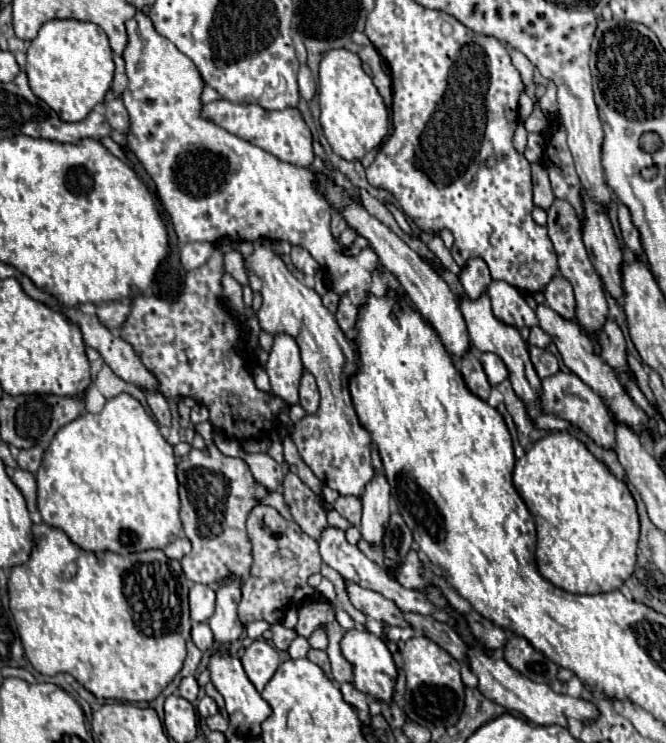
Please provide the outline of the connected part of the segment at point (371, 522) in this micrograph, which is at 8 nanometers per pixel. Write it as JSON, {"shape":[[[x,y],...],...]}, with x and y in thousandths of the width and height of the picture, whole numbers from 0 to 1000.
{"shape":[[[563,637],[551,650],[542,677],[545,677],[545,704],[542,720],[560,734],[572,734],[572,720],[578,717],[578,704],[584,701],[584,650],[578,639]]]}

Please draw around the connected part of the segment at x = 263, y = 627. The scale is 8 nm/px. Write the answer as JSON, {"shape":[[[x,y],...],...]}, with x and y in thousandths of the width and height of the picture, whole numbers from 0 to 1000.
{"shape":[[[381,836],[368,843],[371,855],[380,861],[390,859],[395,851],[405,845],[399,836]]]}

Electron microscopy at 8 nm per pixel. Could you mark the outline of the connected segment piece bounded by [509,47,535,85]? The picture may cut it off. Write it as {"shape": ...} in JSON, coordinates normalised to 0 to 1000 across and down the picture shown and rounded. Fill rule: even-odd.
{"shape":[[[764,63],[764,74],[767,74],[767,82],[770,82],[770,87],[776,90],[776,96],[782,98],[782,104],[785,104],[785,112],[791,114],[791,112],[797,112],[800,109],[800,85],[782,71],[782,69],[776,69],[776,66],[770,66],[770,63]]]}

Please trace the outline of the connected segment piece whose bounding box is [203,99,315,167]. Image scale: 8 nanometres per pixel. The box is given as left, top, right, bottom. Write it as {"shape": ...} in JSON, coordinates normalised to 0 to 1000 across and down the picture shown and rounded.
{"shape":[[[329,133],[320,139],[311,139],[305,144],[305,155],[317,163],[323,163],[329,171],[341,174],[344,179],[398,201],[401,206],[413,209],[416,214],[428,217],[428,219],[440,219],[449,225],[464,225],[473,214],[470,209],[470,187],[467,187],[467,176],[458,168],[452,152],[446,144],[434,144],[425,149],[401,149],[392,141],[359,141],[341,133]]]}

